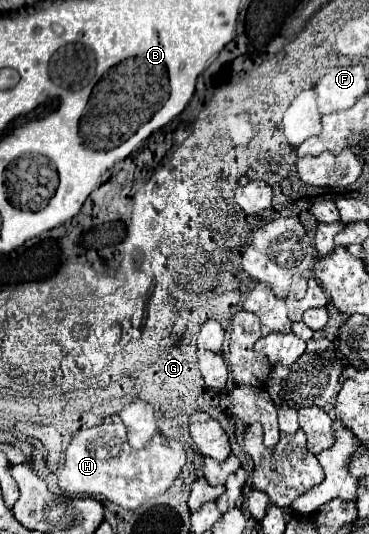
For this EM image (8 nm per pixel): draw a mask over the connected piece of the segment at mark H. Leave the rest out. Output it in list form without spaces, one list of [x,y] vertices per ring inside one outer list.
[[[111,417],[97,427],[79,431],[71,439],[65,451],[65,465],[59,473],[59,487],[75,497],[95,495],[97,499],[109,499],[125,509],[137,509],[143,503],[163,495],[179,477],[185,463],[187,455],[183,445],[165,435],[155,435],[143,451],[129,449],[123,421],[119,417]]]

